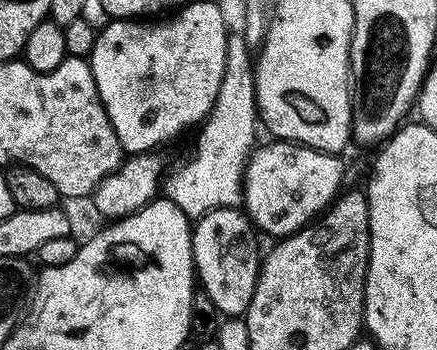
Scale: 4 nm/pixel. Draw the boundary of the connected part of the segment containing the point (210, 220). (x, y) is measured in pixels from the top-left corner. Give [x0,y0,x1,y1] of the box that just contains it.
[192,207,262,318]

